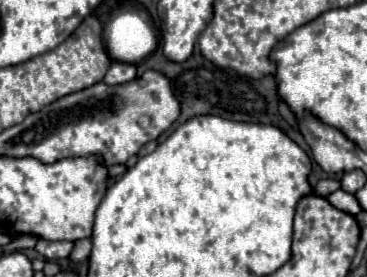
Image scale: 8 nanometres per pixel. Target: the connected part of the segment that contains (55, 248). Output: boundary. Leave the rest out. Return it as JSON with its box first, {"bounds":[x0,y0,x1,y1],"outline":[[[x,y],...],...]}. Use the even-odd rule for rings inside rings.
{"bounds":[36,240,72,260],"outline":[[[38,240],[36,244],[36,252],[42,254],[48,260],[62,260],[68,258],[68,254],[72,252],[72,242],[48,242],[48,240]]]}

